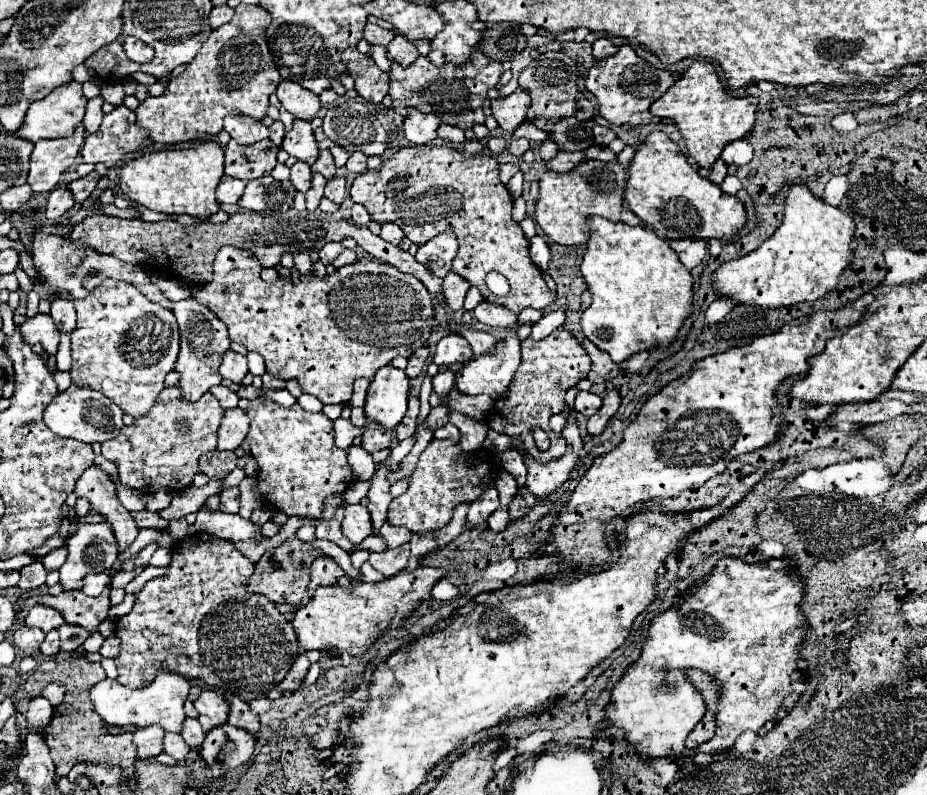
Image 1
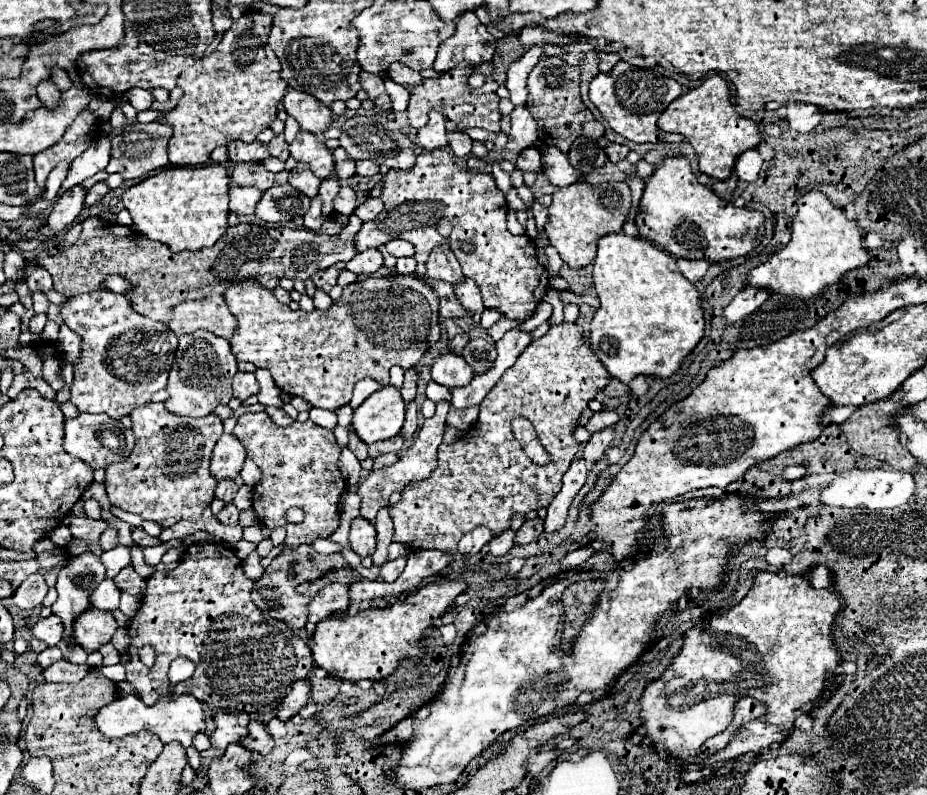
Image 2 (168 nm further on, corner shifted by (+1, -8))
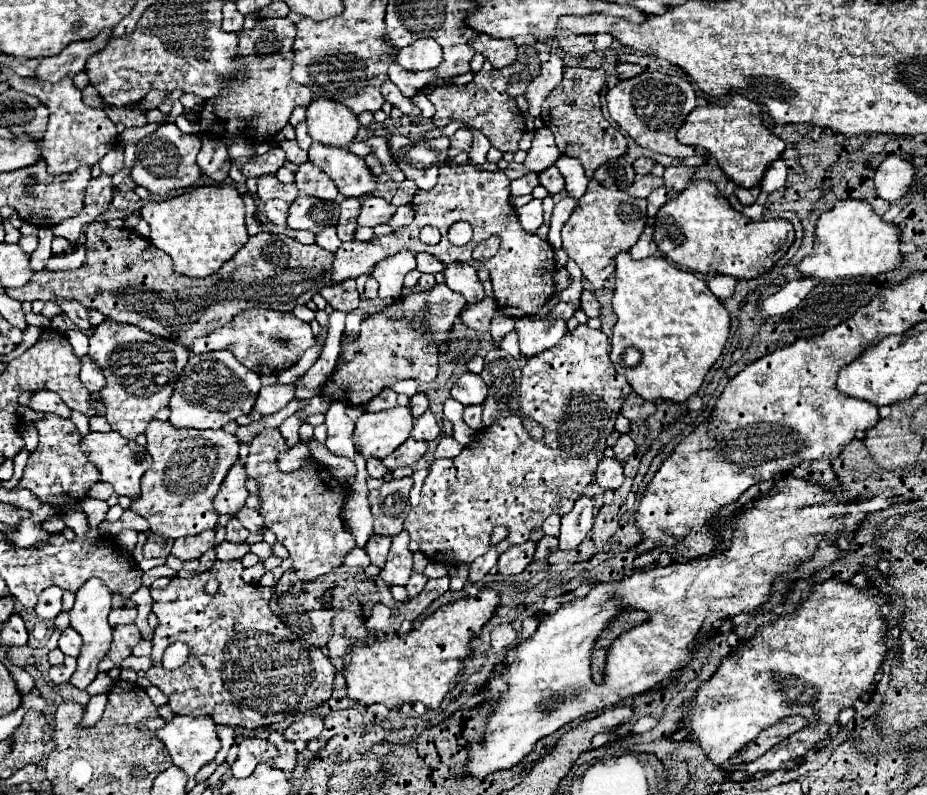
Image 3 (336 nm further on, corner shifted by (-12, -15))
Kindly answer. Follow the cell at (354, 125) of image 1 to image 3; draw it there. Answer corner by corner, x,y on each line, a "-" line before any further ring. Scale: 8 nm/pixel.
389,136
389,150
397,162
397,166
403,170
405,178
415,182
421,190
431,190
437,184
437,170
441,162
447,162
447,150
449,150
449,138
433,138
433,140
421,140
415,142
407,136

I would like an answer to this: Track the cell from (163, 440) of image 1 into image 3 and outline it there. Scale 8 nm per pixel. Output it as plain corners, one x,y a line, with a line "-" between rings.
151,420
147,426
147,452
153,458
151,468
141,478
141,496
131,500
135,514
149,522
153,534
163,538
193,536
215,528
219,514
213,508
213,498
239,456
237,436
225,430
195,430
175,428
167,420

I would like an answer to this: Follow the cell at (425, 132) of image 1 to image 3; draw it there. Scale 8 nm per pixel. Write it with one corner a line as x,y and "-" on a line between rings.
459,128
459,130
457,130
453,136
451,136
449,156
453,158
453,156
457,156
459,152
463,152
463,150
469,150
471,142
473,142
473,134
471,134
469,130
465,130
465,128

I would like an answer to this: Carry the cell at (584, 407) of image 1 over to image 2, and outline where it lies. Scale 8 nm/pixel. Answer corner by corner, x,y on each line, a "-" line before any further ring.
604,409
604,411
592,415
592,419
588,421
586,429
588,429
590,433
596,433
596,431
602,431
602,429
606,429
606,427
614,427
618,421
620,421
620,417
618,417
614,411

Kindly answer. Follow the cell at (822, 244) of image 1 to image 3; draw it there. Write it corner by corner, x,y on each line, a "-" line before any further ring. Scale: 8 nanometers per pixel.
837,200
837,204
817,220
813,252
805,256
795,270
803,278
833,282
843,276
877,276
895,270
899,264
901,252
897,228
883,222
865,200

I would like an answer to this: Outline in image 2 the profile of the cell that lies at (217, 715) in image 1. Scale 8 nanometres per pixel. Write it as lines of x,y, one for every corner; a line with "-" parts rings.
216,711
214,715
214,723
216,723
216,731
210,737
212,747
208,751
202,753
204,759
220,759
224,755
224,749
232,743
240,743
240,737
248,735
248,729
242,727
236,719
236,715
232,713
224,713
224,711

